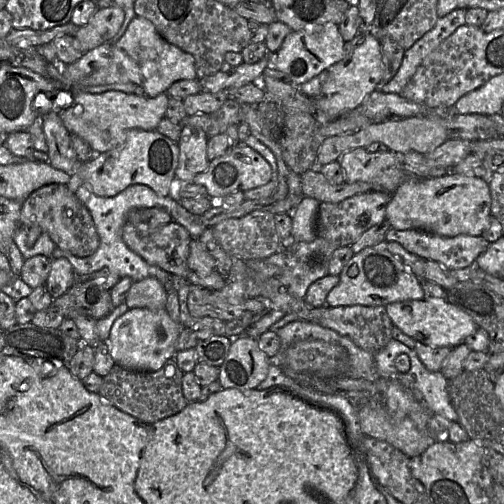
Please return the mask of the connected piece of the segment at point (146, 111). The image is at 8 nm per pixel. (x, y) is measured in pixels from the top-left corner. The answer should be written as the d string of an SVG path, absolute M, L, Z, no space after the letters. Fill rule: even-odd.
M74 91L74 102L60 113L61 121L67 131L88 143L95 154L101 154L122 144L133 130L155 131L165 118L169 96L164 93L155 98L119 91L91 94Z

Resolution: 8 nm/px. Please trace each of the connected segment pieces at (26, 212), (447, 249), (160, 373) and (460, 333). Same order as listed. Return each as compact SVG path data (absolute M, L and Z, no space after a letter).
M63 184L45 185L32 192L22 202L19 221L21 227L39 226L58 248L77 257L89 257L99 247L99 235L89 210Z
M390 228L385 240L398 242L408 252L425 260L438 262L450 270L465 270L490 244L483 236L460 234L440 236L424 230Z
M175 358L157 371L135 371L115 364L103 377L98 394L119 410L143 422L154 423L179 413L189 404L182 390L183 374Z
M445 299L394 302L387 304L385 309L395 327L416 341L433 347L454 348L479 328L470 315Z

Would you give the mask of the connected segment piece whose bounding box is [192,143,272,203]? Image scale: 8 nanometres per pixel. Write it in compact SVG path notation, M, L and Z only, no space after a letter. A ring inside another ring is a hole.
M240 143L231 153L210 161L208 168L196 175L192 183L205 187L208 197L217 203L227 194L245 192L263 186L271 179L272 170L267 160L257 151Z

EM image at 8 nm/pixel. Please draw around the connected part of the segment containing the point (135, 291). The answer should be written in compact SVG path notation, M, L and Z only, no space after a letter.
M148 277L132 284L125 297L124 304L129 309L165 309L167 294L159 280Z

